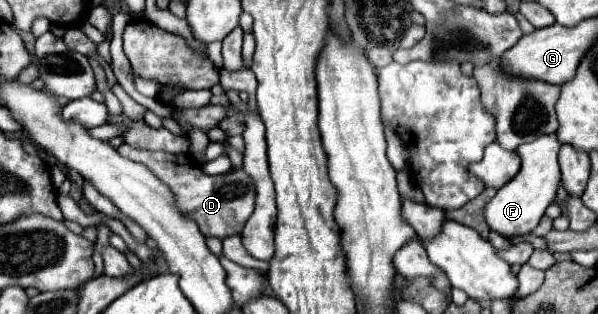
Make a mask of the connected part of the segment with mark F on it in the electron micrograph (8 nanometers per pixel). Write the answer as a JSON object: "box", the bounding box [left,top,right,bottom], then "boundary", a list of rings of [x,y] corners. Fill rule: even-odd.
{"box":[485,133,561,237],"boundary":[[[555,133],[543,135],[535,139],[533,143],[525,143],[517,147],[517,153],[521,157],[521,169],[519,173],[507,181],[497,195],[485,205],[485,219],[487,225],[505,235],[505,237],[515,237],[515,235],[525,235],[531,233],[541,217],[545,215],[545,209],[555,201],[561,177],[559,177],[559,163],[557,163],[557,153],[559,153],[559,139]]]}

